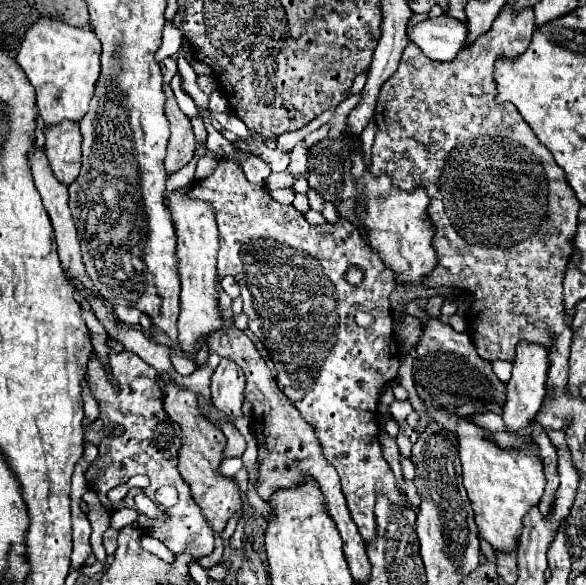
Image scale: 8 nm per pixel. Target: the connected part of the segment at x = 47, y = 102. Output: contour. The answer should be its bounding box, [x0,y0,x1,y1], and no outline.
[17,16,101,124]

